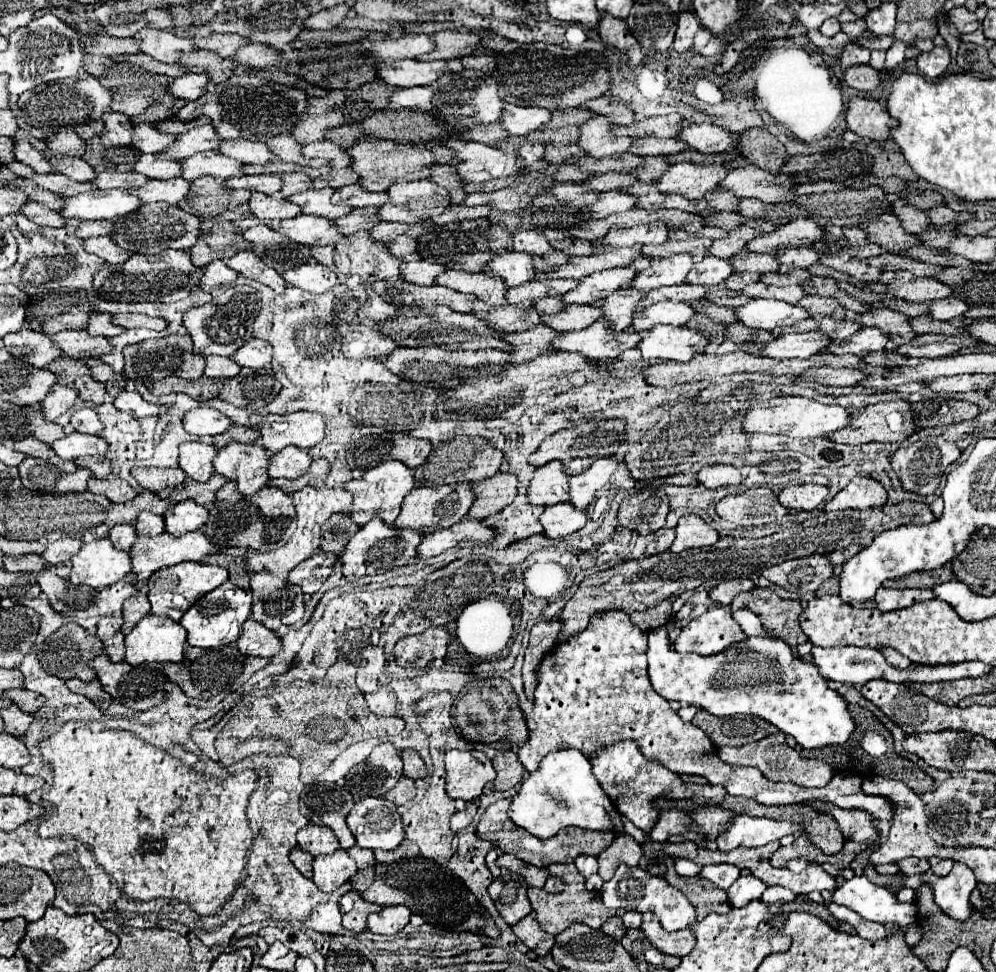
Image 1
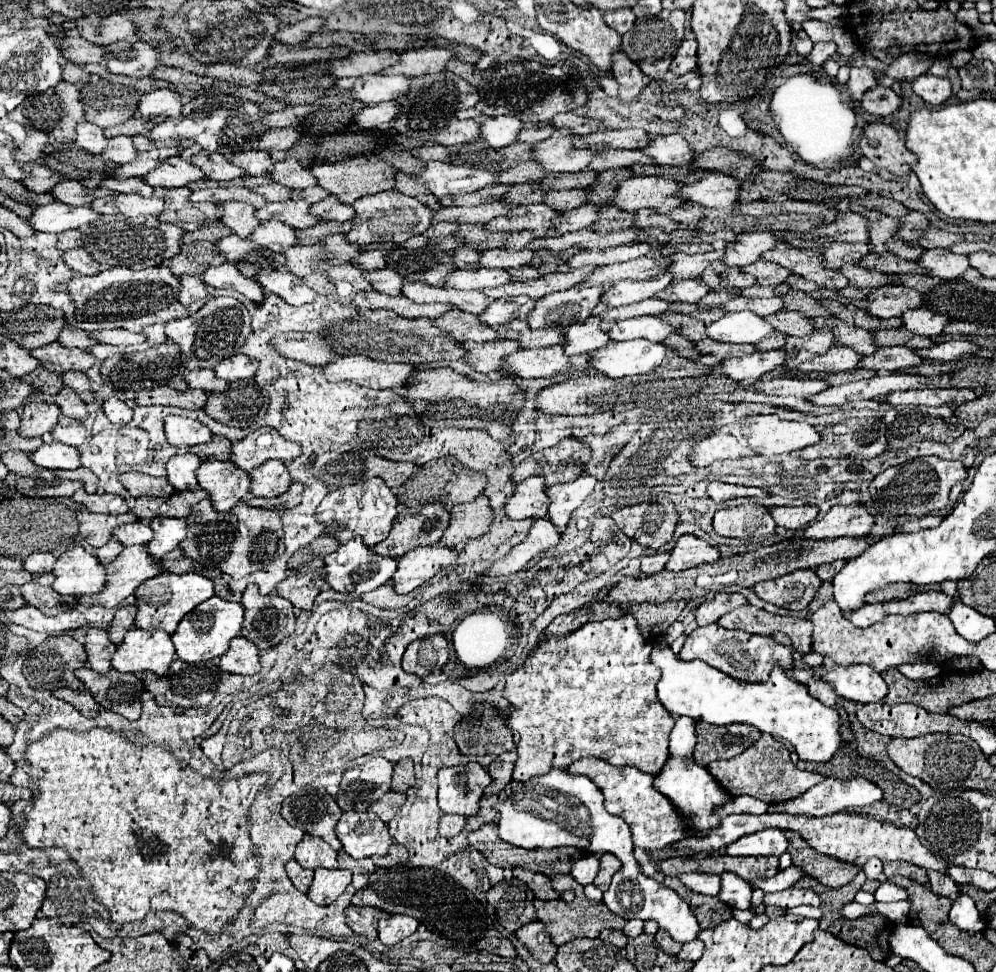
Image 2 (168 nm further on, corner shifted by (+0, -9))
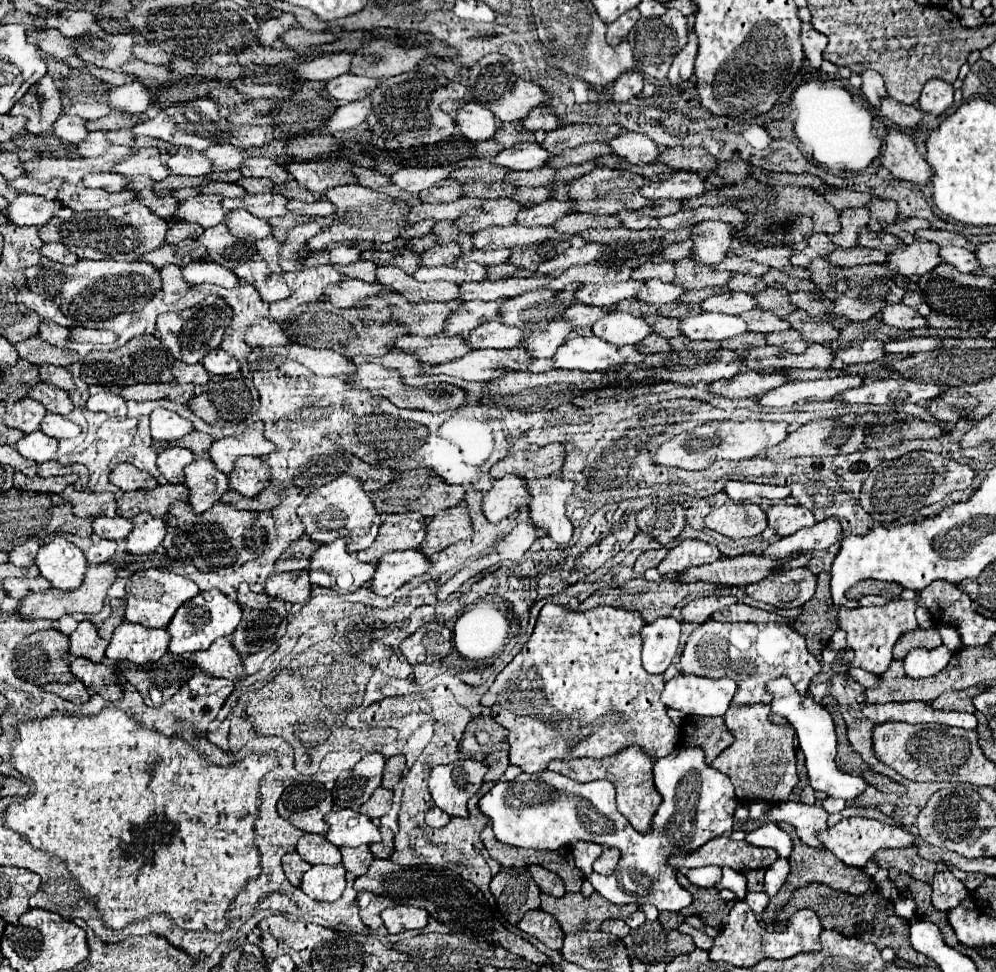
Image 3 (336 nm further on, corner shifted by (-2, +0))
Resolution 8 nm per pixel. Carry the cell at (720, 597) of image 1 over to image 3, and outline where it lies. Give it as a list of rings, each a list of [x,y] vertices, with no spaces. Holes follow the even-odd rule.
[[[710,595],[710,597],[700,597],[700,599],[694,599],[690,603],[686,603],[682,607],[682,621],[686,623],[704,623],[710,619],[710,615],[722,607],[728,607],[736,603],[736,597],[716,597],[716,595]]]

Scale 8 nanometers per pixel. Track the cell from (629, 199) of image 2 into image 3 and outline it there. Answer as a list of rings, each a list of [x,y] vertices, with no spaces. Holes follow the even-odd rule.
[[[598,167],[592,169],[590,173],[570,181],[568,187],[568,197],[572,201],[576,201],[576,209],[572,209],[572,213],[590,213],[590,215],[614,215],[622,209],[640,209],[644,205],[648,205],[648,199],[644,199],[638,189],[646,183],[644,177],[640,175],[632,175],[628,171],[614,171],[614,169],[606,169],[606,167]]]

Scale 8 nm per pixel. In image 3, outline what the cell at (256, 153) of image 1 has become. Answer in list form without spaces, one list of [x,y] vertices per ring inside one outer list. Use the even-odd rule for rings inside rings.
[[[184,147],[178,149],[176,155],[168,157],[168,161],[164,165],[168,165],[172,175],[192,175],[192,177],[196,177],[196,175],[202,177],[202,175],[210,173],[210,169],[212,169],[212,163],[206,157],[202,157],[202,153],[198,153],[194,149],[184,149]]]

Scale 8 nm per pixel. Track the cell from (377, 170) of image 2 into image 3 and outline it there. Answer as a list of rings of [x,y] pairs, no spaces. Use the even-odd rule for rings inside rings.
[[[328,159],[324,163],[318,161],[302,161],[284,165],[288,175],[292,175],[304,189],[312,193],[324,193],[330,187],[354,183],[354,175],[346,173],[344,159]]]

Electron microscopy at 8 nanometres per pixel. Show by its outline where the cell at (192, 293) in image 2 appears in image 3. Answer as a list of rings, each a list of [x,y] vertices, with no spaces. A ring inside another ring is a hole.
[[[164,265],[160,269],[160,277],[162,277],[162,293],[164,293],[162,301],[168,305],[178,301],[180,297],[184,297],[190,289],[190,285],[182,279],[180,267],[176,267],[176,265]]]

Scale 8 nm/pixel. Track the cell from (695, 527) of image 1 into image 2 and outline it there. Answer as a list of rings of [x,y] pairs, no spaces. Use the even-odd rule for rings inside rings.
[[[682,534],[674,544],[674,550],[670,552],[666,568],[678,572],[704,562],[716,562],[718,558],[720,552],[714,546],[706,544],[702,538],[696,538],[694,534]]]

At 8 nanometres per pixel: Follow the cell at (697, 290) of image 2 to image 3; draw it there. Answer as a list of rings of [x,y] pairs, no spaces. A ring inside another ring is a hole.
[[[646,281],[644,287],[640,289],[640,293],[636,293],[636,301],[644,301],[644,303],[656,303],[656,305],[664,305],[664,303],[674,303],[678,301],[678,297],[684,293],[682,287],[674,285],[674,283],[662,283],[662,281]]]

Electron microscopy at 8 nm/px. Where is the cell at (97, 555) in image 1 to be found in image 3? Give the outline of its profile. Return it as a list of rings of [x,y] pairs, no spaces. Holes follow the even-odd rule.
[[[52,537],[48,543],[44,543],[38,549],[34,563],[38,565],[40,575],[60,591],[76,589],[86,571],[84,553],[64,537]]]

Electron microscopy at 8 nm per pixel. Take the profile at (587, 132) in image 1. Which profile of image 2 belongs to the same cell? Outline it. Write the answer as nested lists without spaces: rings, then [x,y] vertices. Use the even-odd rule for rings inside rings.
[[[556,130],[548,140],[534,146],[534,160],[538,160],[548,172],[580,172],[580,170],[586,170],[586,166],[590,166],[590,162],[594,160],[594,154],[598,154],[598,152],[576,148],[574,146],[576,136],[578,134],[572,136],[568,130]]]

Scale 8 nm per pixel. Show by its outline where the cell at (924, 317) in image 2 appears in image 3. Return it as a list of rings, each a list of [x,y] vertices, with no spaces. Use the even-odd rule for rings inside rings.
[[[904,303],[896,305],[886,305],[880,311],[880,321],[896,327],[896,329],[916,329],[916,327],[926,327],[926,317],[922,317],[918,311],[912,307],[906,307]]]

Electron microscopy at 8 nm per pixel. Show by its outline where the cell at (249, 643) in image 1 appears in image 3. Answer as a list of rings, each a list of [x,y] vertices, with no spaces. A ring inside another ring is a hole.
[[[220,637],[210,649],[194,653],[192,661],[200,671],[208,673],[210,677],[224,677],[230,681],[244,677],[242,659],[226,637]]]

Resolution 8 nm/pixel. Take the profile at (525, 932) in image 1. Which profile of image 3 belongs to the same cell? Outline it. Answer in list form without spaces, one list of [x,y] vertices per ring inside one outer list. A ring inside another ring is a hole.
[[[540,909],[528,911],[528,913],[520,919],[518,929],[522,929],[522,931],[526,931],[528,935],[536,937],[538,941],[542,941],[544,945],[548,945],[550,949],[562,949],[564,931],[560,929],[558,921],[556,921],[552,915],[544,913],[544,911],[540,911]]]

